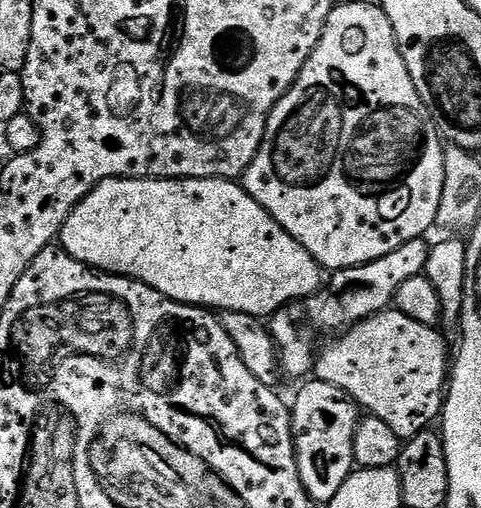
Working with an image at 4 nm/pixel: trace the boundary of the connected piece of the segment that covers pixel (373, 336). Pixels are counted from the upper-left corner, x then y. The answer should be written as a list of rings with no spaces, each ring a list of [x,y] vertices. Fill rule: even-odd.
[[[389,308],[333,337],[329,341],[332,343],[324,351],[319,351],[314,374],[319,381],[342,388],[342,392],[349,394],[361,411],[382,420],[401,440],[407,440],[429,429],[433,425],[431,422],[441,417],[450,381],[450,350],[448,354],[443,336],[436,326],[418,324],[418,320],[410,320],[410,316],[401,310]]]

